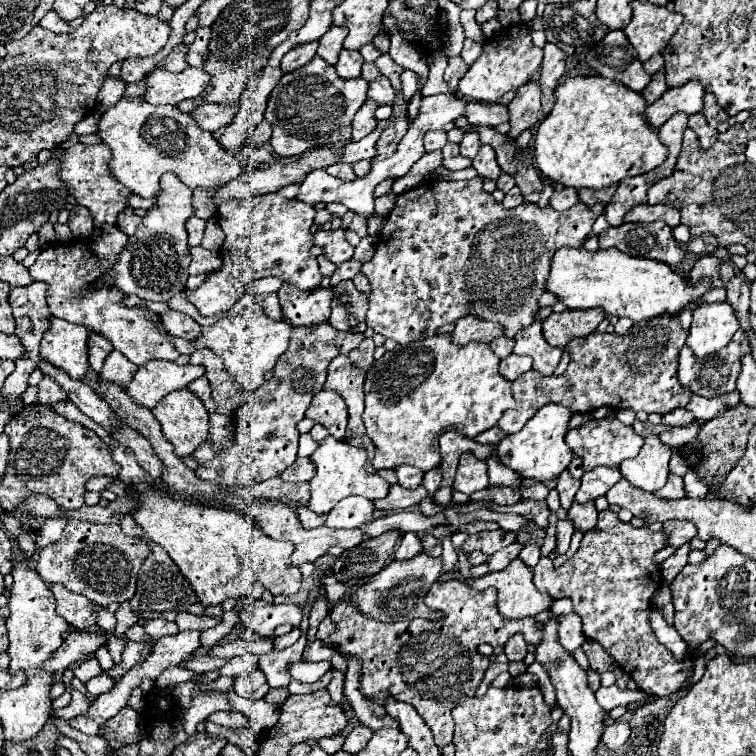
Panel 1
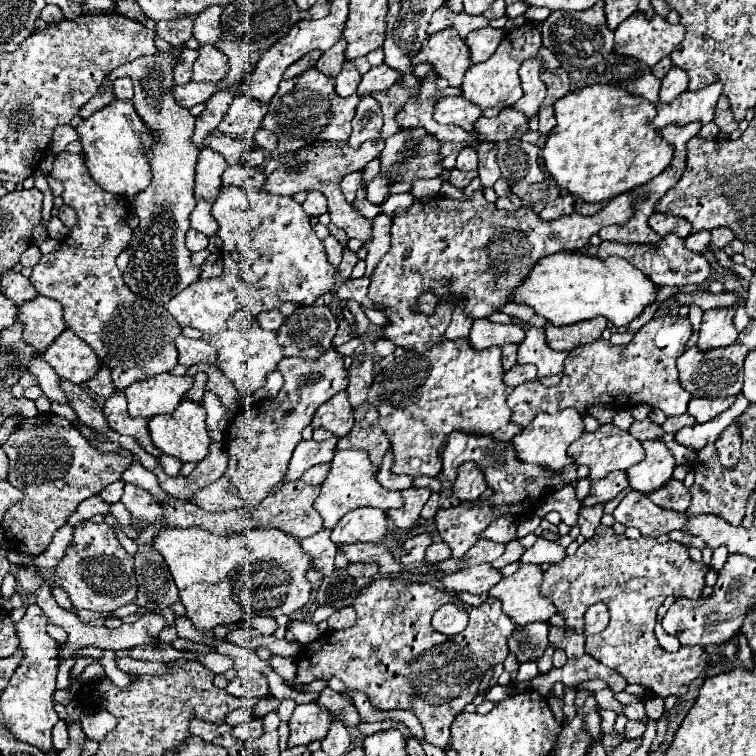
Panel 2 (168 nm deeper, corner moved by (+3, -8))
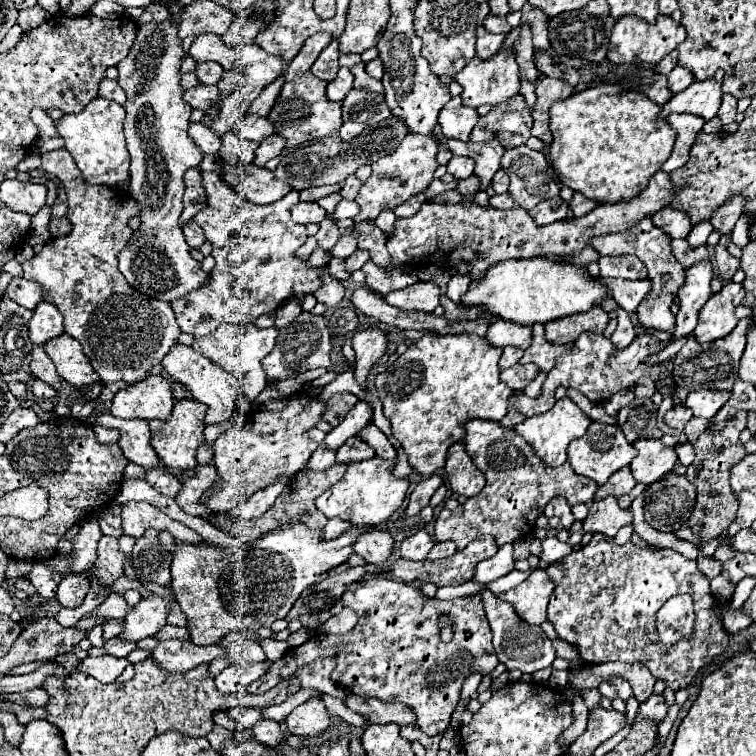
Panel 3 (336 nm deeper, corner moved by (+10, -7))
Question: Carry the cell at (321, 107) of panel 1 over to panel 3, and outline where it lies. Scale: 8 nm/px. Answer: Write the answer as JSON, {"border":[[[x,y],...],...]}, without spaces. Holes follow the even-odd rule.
{"border":[[[306,72],[282,86],[282,94],[278,94],[278,102],[274,102],[268,118],[274,124],[274,132],[286,138],[286,146],[298,146],[308,140],[336,134],[342,128],[342,104],[328,100],[326,82]]]}

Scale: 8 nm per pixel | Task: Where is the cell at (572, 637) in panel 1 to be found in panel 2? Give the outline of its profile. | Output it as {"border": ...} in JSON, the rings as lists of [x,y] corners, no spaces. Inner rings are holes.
{"border":[[[375,577],[355,599],[357,623],[351,629],[325,633],[321,639],[315,639],[313,643],[305,645],[303,653],[299,651],[295,657],[295,663],[297,663],[295,679],[293,683],[287,683],[287,685],[305,685],[315,679],[339,677],[349,689],[363,691],[369,697],[371,705],[377,709],[413,711],[425,729],[425,741],[445,749],[455,715],[461,713],[463,707],[475,699],[485,671],[505,661],[505,657],[509,655],[507,639],[513,633],[513,621],[501,611],[501,603],[489,597],[479,607],[467,607],[469,627],[463,633],[455,637],[439,635],[431,627],[431,617],[445,603],[455,603],[463,607],[463,603],[459,603],[457,597],[429,583],[411,583],[401,579]]]}

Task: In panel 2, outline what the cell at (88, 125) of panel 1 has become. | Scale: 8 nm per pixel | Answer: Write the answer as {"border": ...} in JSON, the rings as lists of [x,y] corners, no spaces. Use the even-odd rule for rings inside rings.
{"border":[[[59,125],[59,127],[53,131],[53,139],[51,139],[51,143],[49,143],[49,149],[51,149],[53,155],[57,155],[57,153],[65,151],[65,145],[67,145],[67,143],[73,143],[73,141],[77,141],[77,139],[79,139],[79,135],[77,135],[77,131],[75,131],[71,125]]]}

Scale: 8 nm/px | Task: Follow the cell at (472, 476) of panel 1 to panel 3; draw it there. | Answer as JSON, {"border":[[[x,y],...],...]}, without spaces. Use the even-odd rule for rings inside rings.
{"border":[[[460,442],[450,446],[444,472],[450,482],[450,488],[466,498],[476,496],[486,484],[484,474],[474,466],[474,462],[470,460],[470,456],[464,450],[464,444],[460,444]]]}

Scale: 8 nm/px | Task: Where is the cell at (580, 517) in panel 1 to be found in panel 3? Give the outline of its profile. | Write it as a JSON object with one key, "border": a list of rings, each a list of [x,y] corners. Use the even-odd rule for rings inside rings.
{"border":[[[614,496],[598,500],[590,506],[588,516],[582,520],[582,532],[602,532],[604,536],[614,536],[622,526],[632,522],[632,510],[618,506]]]}

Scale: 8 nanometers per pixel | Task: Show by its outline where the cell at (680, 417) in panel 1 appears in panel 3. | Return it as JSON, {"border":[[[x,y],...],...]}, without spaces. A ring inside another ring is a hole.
{"border":[[[680,406],[680,408],[672,408],[666,412],[664,416],[664,422],[670,426],[670,428],[678,428],[678,430],[684,430],[686,422],[692,418],[692,410],[688,410],[686,406]]]}

